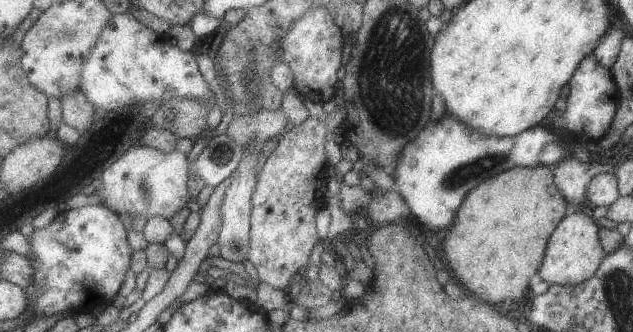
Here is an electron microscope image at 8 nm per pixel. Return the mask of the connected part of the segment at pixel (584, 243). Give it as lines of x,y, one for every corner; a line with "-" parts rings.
568,211
548,237
540,268
536,272
540,280
550,285
574,286
590,278
605,255
597,232
589,213

